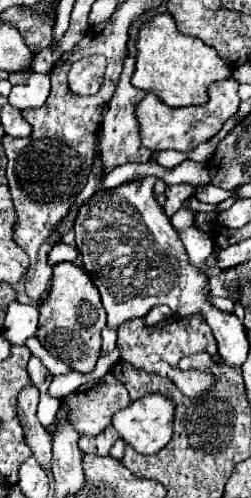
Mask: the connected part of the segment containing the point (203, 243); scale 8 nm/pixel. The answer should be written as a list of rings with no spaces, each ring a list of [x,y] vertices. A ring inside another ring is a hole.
[[[187,228],[187,230],[179,230],[179,238],[187,250],[189,264],[199,268],[209,278],[219,276],[221,272],[229,270],[229,268],[219,268],[219,266],[207,266],[207,260],[213,254],[213,240],[209,232],[201,228]]]

